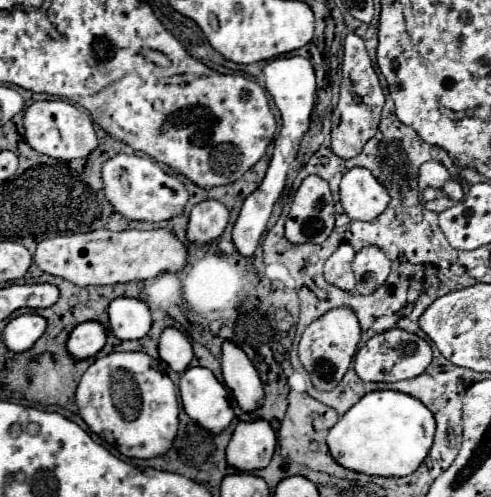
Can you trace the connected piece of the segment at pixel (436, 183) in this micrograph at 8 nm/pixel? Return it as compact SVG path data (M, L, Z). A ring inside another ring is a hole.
M428 161L420 167L420 177L418 177L418 187L420 191L424 191L426 187L444 187L444 183L450 179L452 175L442 167L442 163L434 163Z

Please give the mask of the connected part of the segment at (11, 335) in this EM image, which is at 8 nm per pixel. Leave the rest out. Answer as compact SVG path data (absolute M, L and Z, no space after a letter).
M18 315L14 317L4 333L4 345L8 351L12 353L24 353L28 349L32 349L32 345L42 337L46 329L46 319L40 315Z

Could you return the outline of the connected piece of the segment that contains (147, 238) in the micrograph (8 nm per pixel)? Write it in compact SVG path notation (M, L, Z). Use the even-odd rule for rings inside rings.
M168 229L152 231L90 231L46 239L37 245L34 263L44 273L62 277L74 285L116 285L138 279L152 279L164 271L178 271L186 263L184 245Z

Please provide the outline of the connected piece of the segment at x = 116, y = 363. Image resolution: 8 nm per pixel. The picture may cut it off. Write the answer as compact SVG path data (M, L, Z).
M142 351L98 357L78 383L76 405L88 429L92 433L110 431L118 451L130 459L154 459L166 455L178 431L180 405L176 387L160 369L160 363Z

